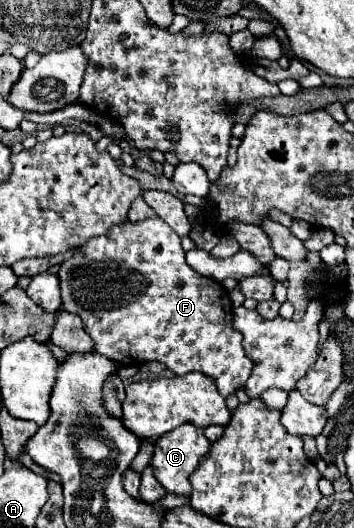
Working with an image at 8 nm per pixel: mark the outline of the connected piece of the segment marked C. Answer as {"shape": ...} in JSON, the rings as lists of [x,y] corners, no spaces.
{"shape":[[[185,423],[181,427],[177,427],[175,431],[169,431],[167,435],[159,437],[155,441],[155,451],[151,455],[151,467],[155,471],[157,481],[167,489],[167,493],[175,493],[175,495],[191,495],[191,483],[189,483],[189,475],[197,469],[199,461],[209,455],[211,443],[209,439],[203,435],[203,429],[193,427],[191,423]]]}

